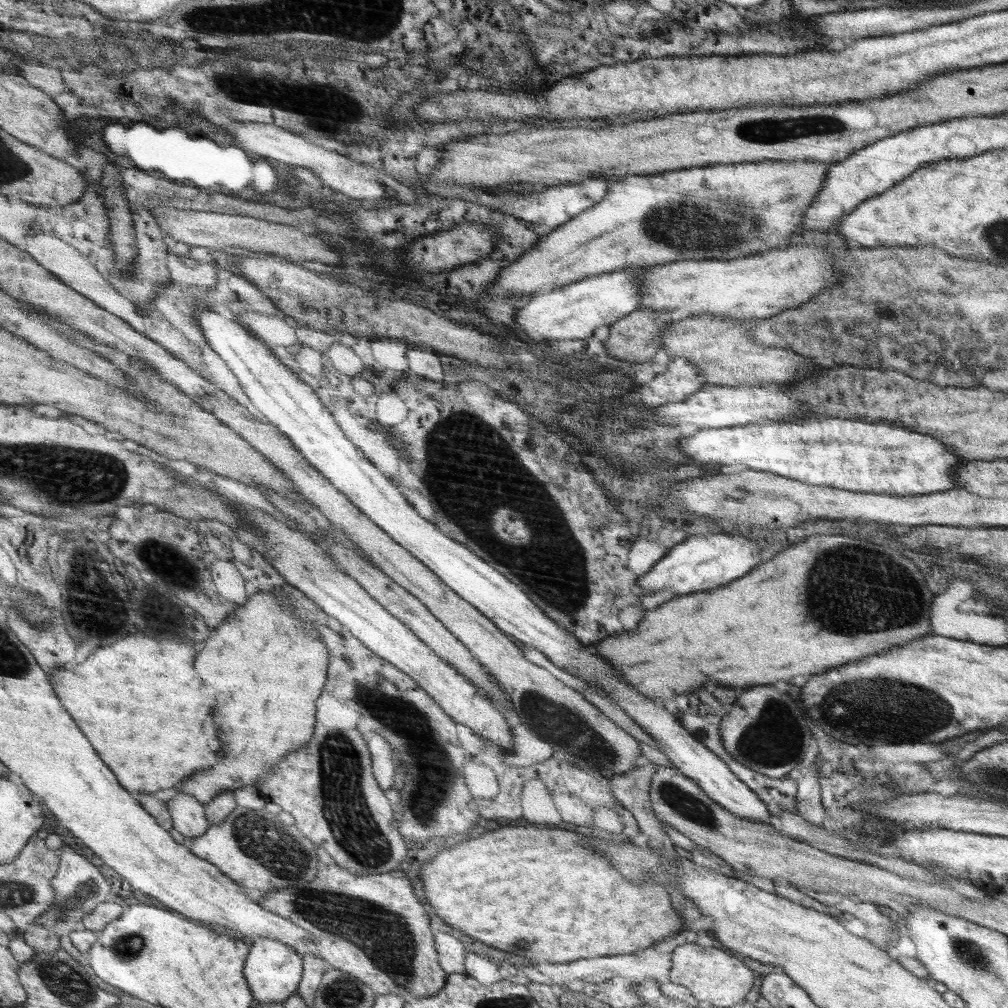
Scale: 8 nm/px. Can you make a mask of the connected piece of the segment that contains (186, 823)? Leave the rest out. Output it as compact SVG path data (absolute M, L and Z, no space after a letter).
M180 791L174 797L169 809L175 820L175 828L185 836L187 843L194 837L205 835L212 825L208 819L207 806L186 791Z

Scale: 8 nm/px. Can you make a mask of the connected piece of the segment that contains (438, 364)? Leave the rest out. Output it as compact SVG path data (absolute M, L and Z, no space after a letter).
M409 345L406 349L406 356L409 362L408 371L424 376L426 379L444 383L448 378L442 365L442 359L437 352L431 349Z

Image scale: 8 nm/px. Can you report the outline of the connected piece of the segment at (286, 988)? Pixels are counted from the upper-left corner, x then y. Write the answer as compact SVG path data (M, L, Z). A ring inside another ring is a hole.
M272 938L254 939L251 942L251 954L248 955L243 973L250 982L251 991L255 993L258 1005L285 1002L295 994L299 983L302 982L303 955L290 945Z

